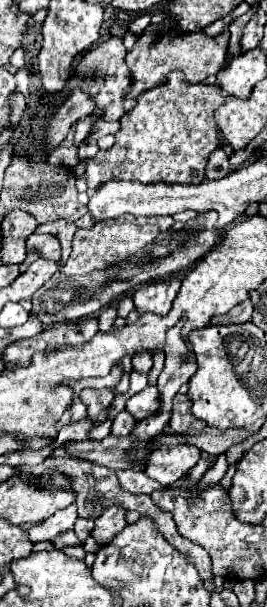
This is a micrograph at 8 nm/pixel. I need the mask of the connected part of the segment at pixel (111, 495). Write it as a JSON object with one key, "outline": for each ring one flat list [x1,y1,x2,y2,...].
{"outline":[[63,448,55,449,49,457,52,461,50,461,48,465,66,471,66,473,72,477,74,491,76,491,76,507,78,507,78,515,80,515,80,517,92,517,92,519,96,519,96,517,100,517,100,513,104,513,104,509,108,509,110,505,120,505,120,507,124,507,124,509,136,509,138,513,150,515,150,517,158,523,158,527,160,527,162,535,166,537,166,541,172,543,172,545,176,545,178,551,182,551,182,553,188,555,188,559,192,561,192,565,198,569,198,575,200,575,204,581,208,581,208,579,212,577,212,573,210,573,210,569,212,569,210,555,208,555,202,547,198,547,196,543,184,539,184,537,178,533,178,529,176,529,176,525,174,525,174,519,172,519,170,515,166,515,166,511,160,511,160,509,152,503,152,499,150,499,148,495,132,495,132,493,120,489,114,471,104,469,104,467,100,467,100,465,88,467,88,461,82,461,79,457,66,453]]}

